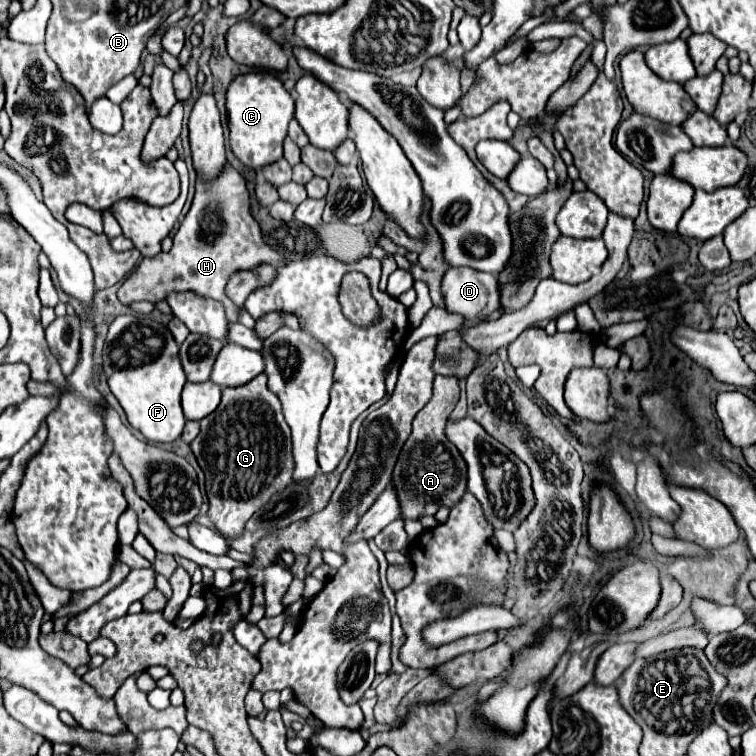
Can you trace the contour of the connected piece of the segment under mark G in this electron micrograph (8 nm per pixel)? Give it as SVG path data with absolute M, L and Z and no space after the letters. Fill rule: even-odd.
M266 373L258 375L246 385L224 387L220 407L200 421L200 433L190 443L200 467L206 473L206 495L210 501L208 517L220 533L238 537L246 521L264 505L274 493L282 493L292 481L292 445L290 427L284 421L278 397L266 387Z

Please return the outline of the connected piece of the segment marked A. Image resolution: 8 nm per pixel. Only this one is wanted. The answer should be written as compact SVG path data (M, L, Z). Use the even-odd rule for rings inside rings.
M436 375L434 395L430 403L416 415L414 429L402 447L400 459L396 461L390 485L396 489L400 499L402 519L420 519L424 515L436 515L440 507L454 507L466 493L466 463L454 443L444 435L448 413L458 401L458 379Z

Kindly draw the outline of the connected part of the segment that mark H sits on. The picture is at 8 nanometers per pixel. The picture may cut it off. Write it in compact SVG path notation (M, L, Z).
M226 163L216 179L196 179L196 195L192 207L186 213L178 233L174 235L172 249L168 253L158 253L154 257L142 259L138 269L118 289L118 299L122 305L130 305L134 301L158 303L172 291L194 291L196 295L220 301L226 309L228 321L238 323L240 309L224 293L232 273L240 269L252 271L264 263L282 265L284 261L286 259L278 251L264 243L260 225L250 215L250 195L244 177L232 169L230 163Z

